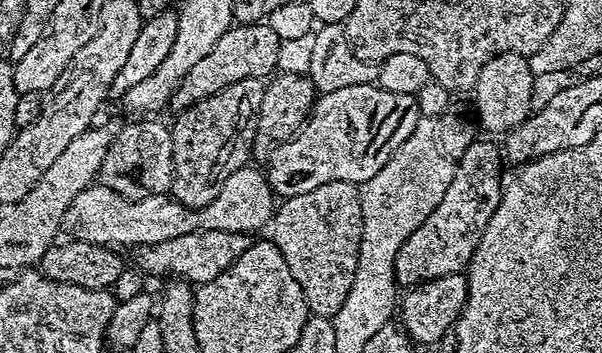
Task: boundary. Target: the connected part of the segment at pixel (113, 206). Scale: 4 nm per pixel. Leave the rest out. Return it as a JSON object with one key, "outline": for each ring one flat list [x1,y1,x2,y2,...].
{"outline":[[245,164,227,176,227,180,221,185,219,196,215,196,215,200,211,200,211,204,207,204,201,210,187,208,165,194,146,194,134,200,124,198,110,186,100,184,88,186,83,192,79,192,79,196,75,196,75,200,71,200,71,208,67,208,63,226,66,231,70,230,73,233,70,235,78,242,90,242,114,248,122,248,121,246,140,248,154,246,163,240,171,240,175,236,187,236,196,230,226,230,227,232,252,235,253,230,261,230,264,226,266,229,270,225,274,209,275,195,269,186,268,177,262,171,260,174,259,171,252,170,248,164]]}

